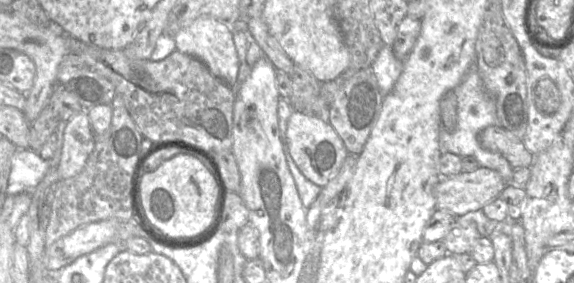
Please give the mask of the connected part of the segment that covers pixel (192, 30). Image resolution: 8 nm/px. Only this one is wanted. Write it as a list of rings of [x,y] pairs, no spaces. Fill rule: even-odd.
[[[199,17],[181,29],[174,37],[176,50],[201,60],[217,78],[232,86],[237,81],[239,59],[231,27],[214,18]]]

